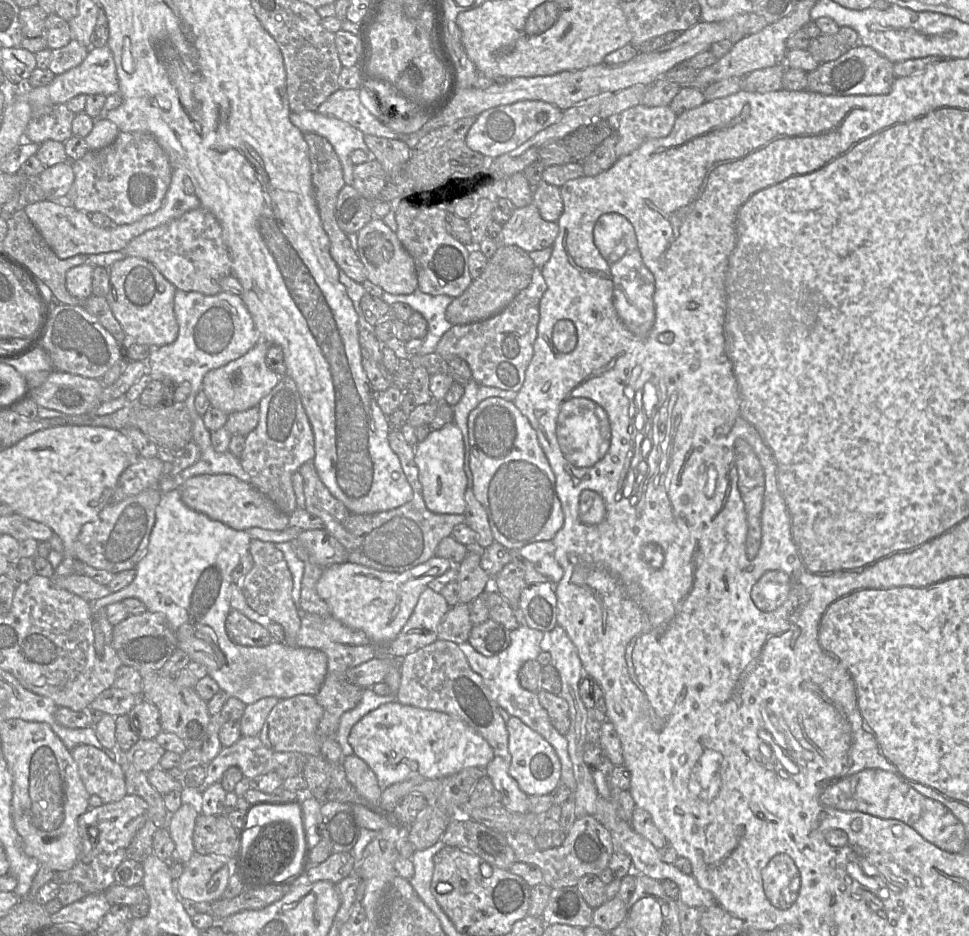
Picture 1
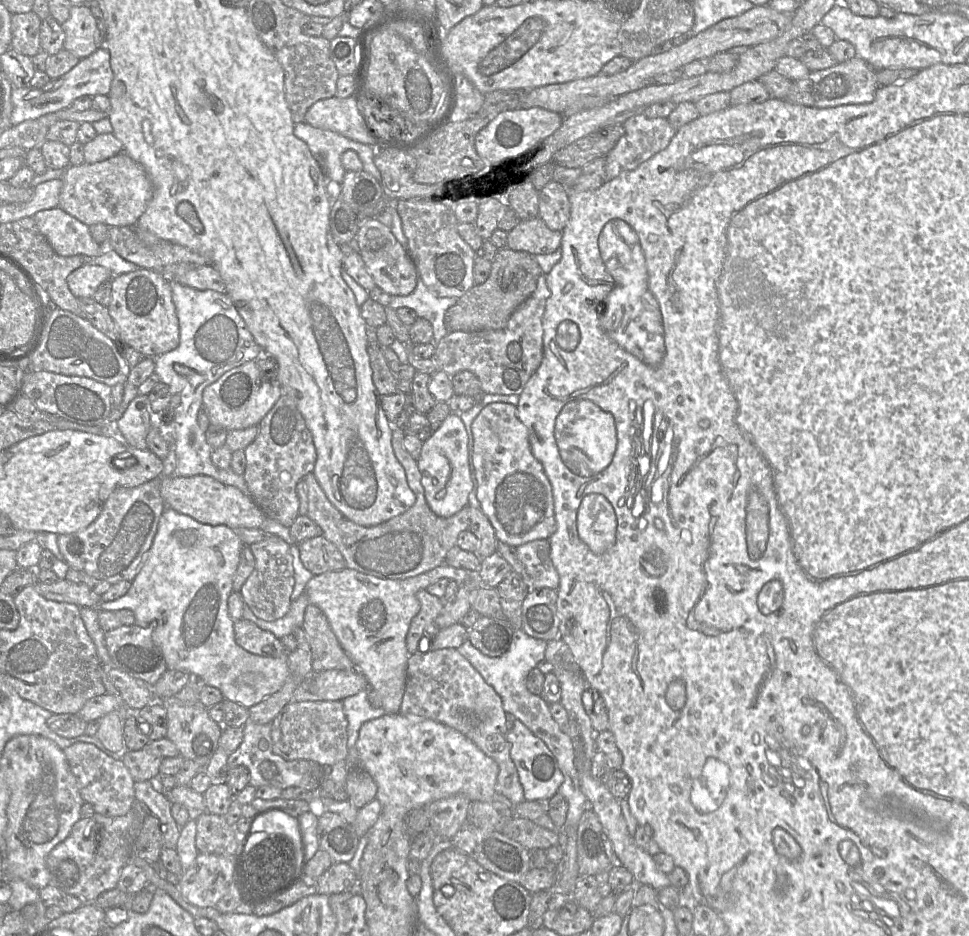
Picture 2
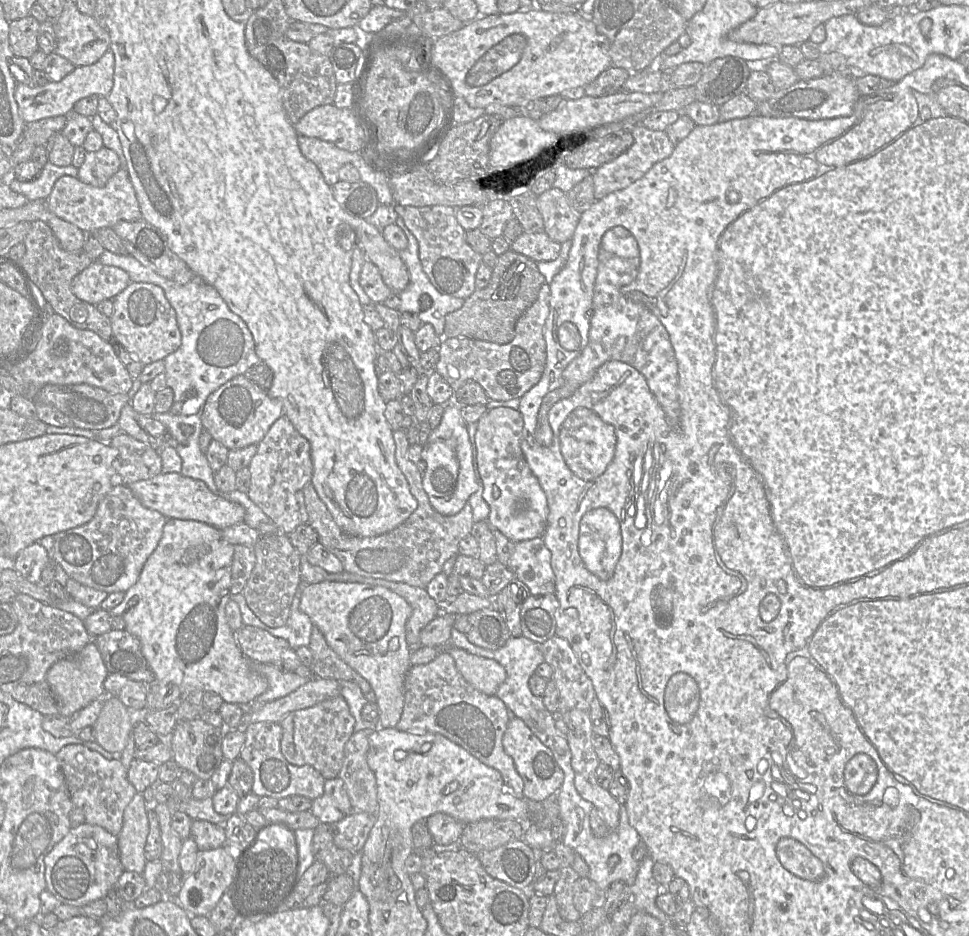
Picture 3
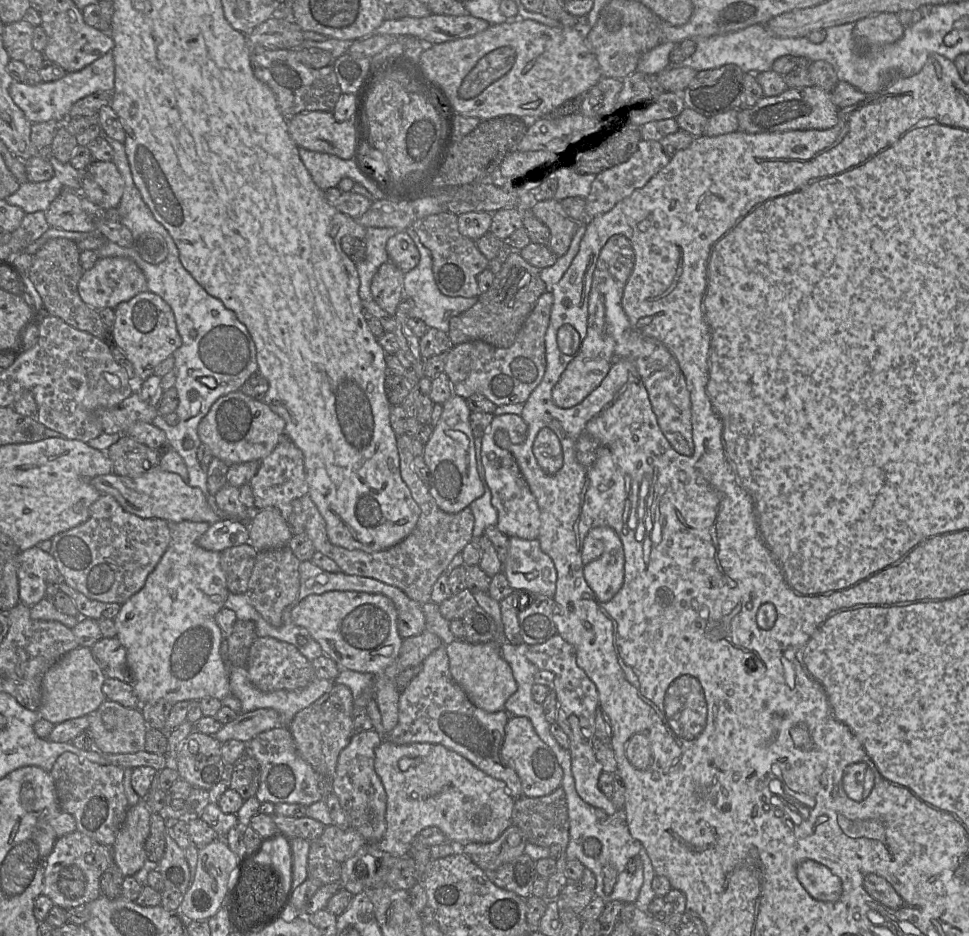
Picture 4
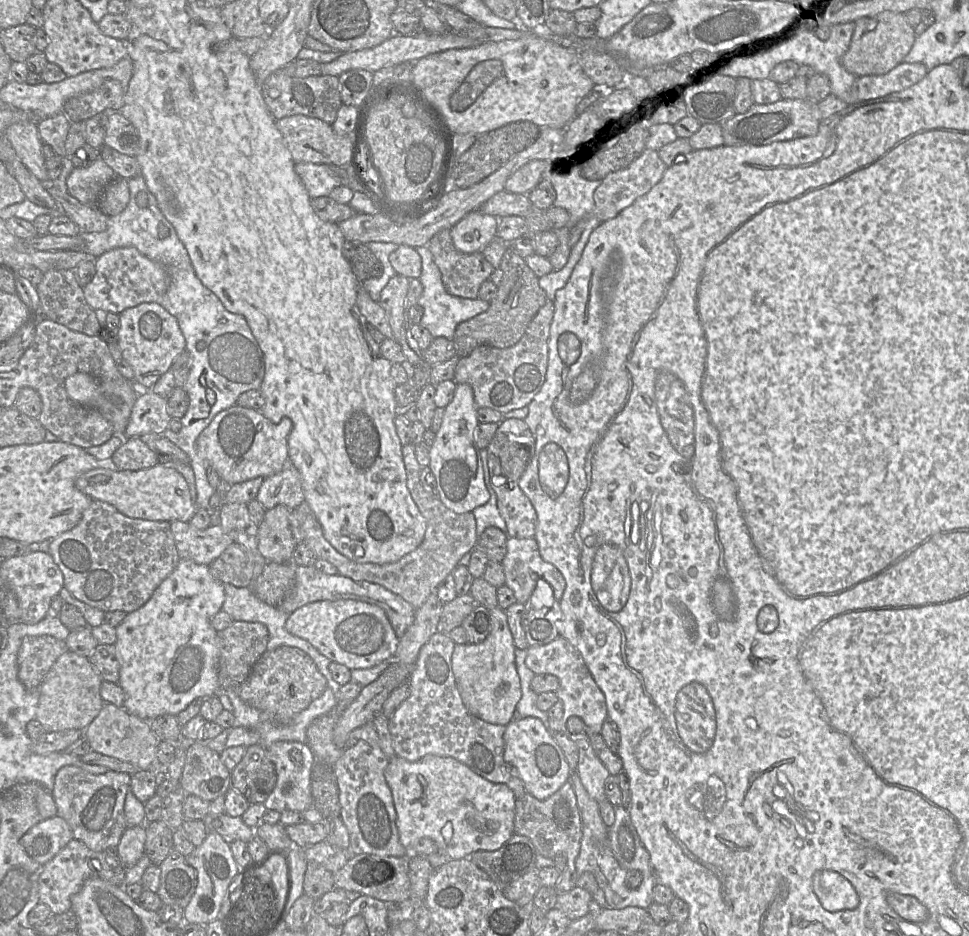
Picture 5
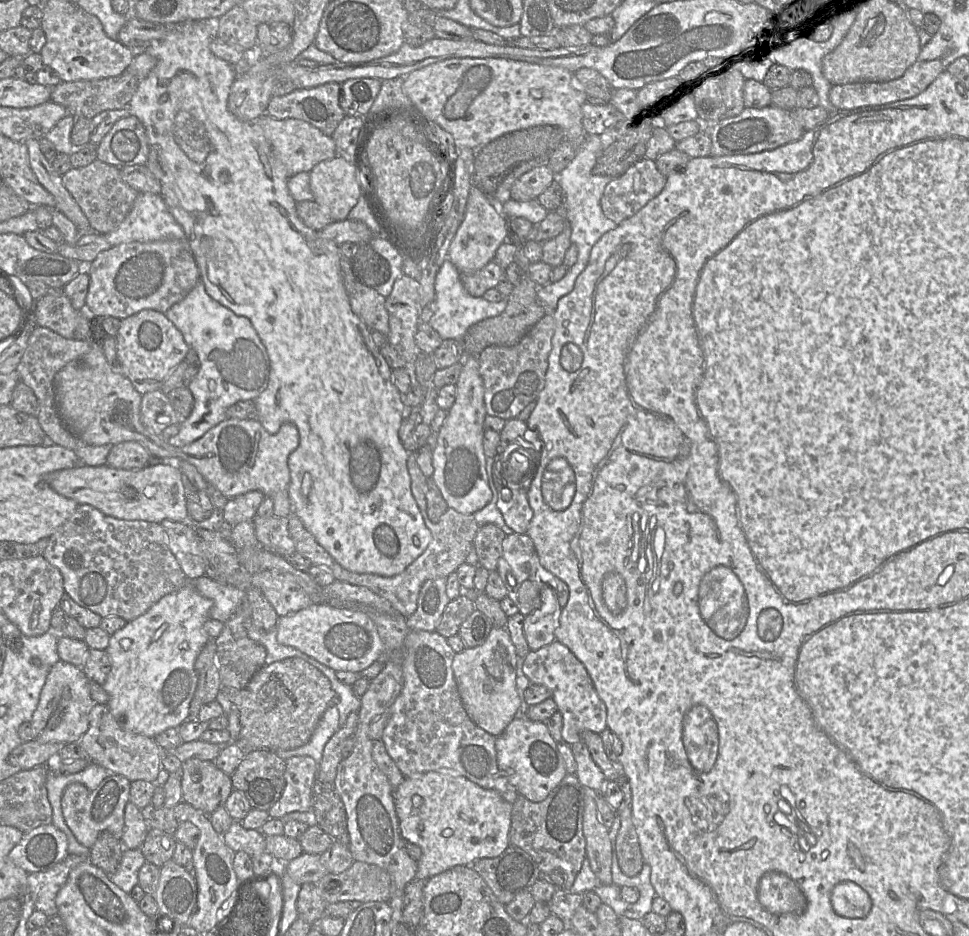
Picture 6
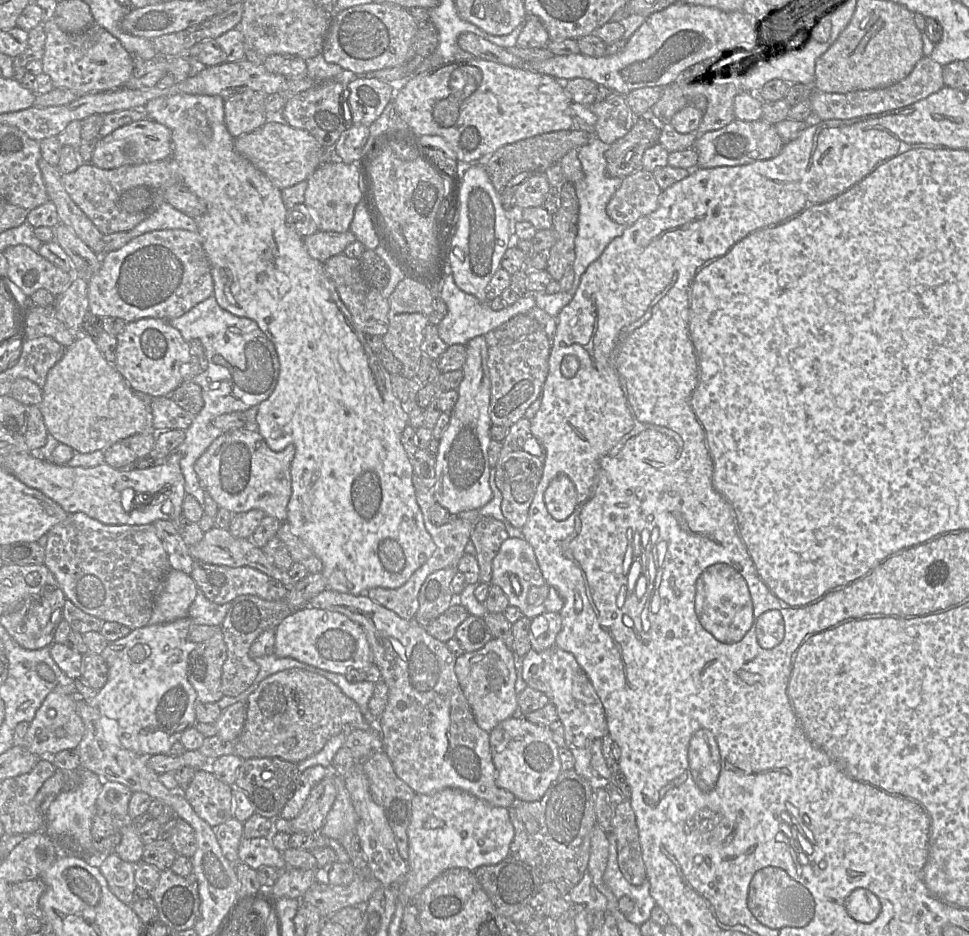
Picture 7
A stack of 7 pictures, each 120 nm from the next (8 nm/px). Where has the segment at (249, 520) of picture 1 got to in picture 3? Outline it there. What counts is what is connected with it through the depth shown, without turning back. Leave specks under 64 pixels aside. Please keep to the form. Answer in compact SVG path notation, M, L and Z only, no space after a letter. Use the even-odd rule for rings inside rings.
M161 473L148 480L125 485L143 506L160 512L168 519L201 521L220 530L244 522L245 509L241 504L214 494L203 481L180 473Z

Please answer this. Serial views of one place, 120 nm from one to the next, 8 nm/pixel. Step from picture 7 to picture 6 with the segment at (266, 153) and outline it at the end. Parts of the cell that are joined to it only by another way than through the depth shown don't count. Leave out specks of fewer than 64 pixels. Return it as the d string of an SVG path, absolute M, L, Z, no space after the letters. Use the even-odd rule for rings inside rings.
M266 113L257 122L289 177L300 172L310 172L318 163L337 156L333 138L306 121L295 118L278 120Z

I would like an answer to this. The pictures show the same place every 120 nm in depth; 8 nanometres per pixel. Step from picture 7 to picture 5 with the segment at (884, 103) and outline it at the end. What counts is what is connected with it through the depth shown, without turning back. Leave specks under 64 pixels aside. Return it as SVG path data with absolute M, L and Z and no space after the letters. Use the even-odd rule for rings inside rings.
M903 62L883 75L858 77L852 86L852 96L857 99L857 103L881 98L910 88L928 72L922 63Z

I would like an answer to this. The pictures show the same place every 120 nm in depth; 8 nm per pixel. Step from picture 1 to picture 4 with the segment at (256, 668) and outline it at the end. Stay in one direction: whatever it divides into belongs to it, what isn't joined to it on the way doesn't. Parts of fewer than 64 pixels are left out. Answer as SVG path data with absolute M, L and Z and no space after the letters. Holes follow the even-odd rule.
M183 521L175 523L174 525L169 523L171 541L167 550L163 554L155 569L148 576L143 588L121 605L119 613L114 618L114 624L117 629L116 637L126 649L127 664L131 673L131 684L139 700L140 706L146 703L156 702L158 700L166 700L173 705L181 701L200 701L201 699L207 697L215 698L221 701L225 697L232 694L229 684L228 671L221 656L221 645L224 640L224 635L215 621L216 614L224 608L229 595L226 577L220 566L220 553L205 550L197 544L199 537L208 531L210 526L211 525L207 522Z

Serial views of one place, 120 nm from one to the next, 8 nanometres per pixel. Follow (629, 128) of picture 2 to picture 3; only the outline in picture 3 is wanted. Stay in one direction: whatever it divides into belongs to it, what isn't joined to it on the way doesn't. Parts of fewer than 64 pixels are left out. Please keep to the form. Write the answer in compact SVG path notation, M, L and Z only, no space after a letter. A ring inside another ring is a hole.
M640 123L632 128L632 135L634 142L627 151L593 171L596 200L630 186L641 179L656 163L668 158L673 153L675 145L665 131L650 130Z

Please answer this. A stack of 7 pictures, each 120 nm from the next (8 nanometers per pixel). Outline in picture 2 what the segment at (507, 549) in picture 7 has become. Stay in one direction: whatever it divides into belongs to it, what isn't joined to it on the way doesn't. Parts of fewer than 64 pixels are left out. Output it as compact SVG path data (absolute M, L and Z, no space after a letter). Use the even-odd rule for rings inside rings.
M548 539L533 540L516 547L516 554L531 578L532 589L557 590L559 574L550 558Z

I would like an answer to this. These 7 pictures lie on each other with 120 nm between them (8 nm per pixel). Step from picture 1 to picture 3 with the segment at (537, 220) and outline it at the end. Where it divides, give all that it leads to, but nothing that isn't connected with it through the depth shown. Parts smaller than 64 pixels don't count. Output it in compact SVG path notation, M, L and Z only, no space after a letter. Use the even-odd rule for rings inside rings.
M523 232L511 243L511 250L528 258L539 261L551 261L559 256L561 244L552 240L546 232Z

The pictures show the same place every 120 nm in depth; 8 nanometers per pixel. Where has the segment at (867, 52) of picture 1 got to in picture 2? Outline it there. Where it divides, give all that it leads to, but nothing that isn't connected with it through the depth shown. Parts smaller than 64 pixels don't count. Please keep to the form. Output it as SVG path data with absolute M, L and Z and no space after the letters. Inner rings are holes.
M856 56L832 67L810 72L807 77L794 81L784 99L792 104L816 108L868 104L875 99L879 89L876 73L865 60Z

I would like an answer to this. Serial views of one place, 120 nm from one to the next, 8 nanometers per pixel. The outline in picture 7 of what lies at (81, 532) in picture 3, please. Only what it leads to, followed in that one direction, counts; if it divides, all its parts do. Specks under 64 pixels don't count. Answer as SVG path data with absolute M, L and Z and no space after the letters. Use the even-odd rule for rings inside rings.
M78 512L69 514L63 522L51 528L47 536L44 564L54 575L66 599L103 622L117 622L130 630L148 625L155 597L171 570L168 555L152 524L106 525Z

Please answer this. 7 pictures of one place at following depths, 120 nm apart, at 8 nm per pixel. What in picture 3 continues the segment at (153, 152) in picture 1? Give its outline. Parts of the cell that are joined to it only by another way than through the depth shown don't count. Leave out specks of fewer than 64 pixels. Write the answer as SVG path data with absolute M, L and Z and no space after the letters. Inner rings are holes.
M121 167L103 187L83 183L78 177L60 177L48 197L48 211L85 233L112 228L120 221L137 221L142 217L135 189L125 167Z

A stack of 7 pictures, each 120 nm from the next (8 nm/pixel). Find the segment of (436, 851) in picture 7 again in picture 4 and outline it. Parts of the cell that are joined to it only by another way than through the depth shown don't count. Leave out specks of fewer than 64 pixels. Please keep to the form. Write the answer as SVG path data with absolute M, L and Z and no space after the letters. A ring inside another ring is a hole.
M383 739L375 749L374 769L387 795L385 835L376 845L382 851L402 857L409 854L411 843L428 827L439 828L450 843L462 847L469 843L495 841L512 825L515 798L507 791L506 784L487 775L460 754L439 744L413 743L397 745Z

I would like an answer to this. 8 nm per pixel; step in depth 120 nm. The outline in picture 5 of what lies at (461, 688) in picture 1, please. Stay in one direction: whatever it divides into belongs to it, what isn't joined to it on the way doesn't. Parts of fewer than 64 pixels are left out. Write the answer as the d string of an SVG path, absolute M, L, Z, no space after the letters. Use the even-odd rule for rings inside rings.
M438 631L421 647L408 680L410 693L389 718L395 754L409 762L427 755L452 757L486 780L507 785L517 799L526 790L503 759L506 726L488 723L466 709L452 672L454 647L449 634Z

